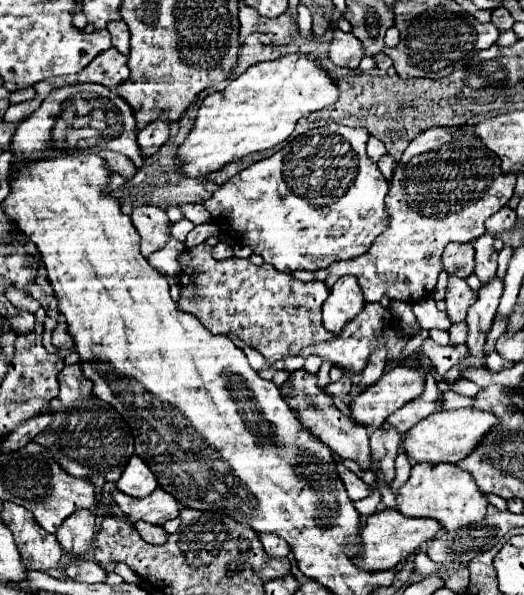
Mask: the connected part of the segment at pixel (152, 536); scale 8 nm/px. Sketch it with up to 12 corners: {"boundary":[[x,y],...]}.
{"boundary":[[149,522],[133,526],[149,544],[163,544],[167,532]]}

